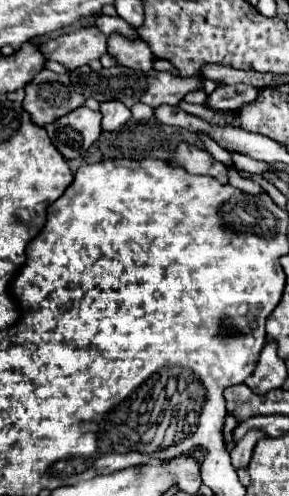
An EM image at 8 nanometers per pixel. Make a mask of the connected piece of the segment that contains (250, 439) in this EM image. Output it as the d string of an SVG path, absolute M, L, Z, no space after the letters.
M255 430L255 432L247 432L245 438L235 444L235 448L231 452L231 462L233 462L235 470L249 466L249 460L251 460L251 454L253 454L253 446L255 446L255 442L259 438L265 438L265 434Z

